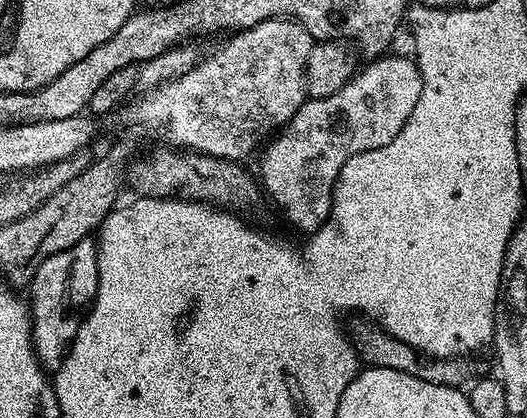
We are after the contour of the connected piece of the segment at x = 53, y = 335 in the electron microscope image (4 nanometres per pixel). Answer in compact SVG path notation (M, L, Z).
M92 237L79 240L79 244L63 252L55 252L55 256L47 256L39 264L27 287L27 301L33 319L33 351L46 371L56 372L61 366L70 342L97 298L98 284L97 244Z

